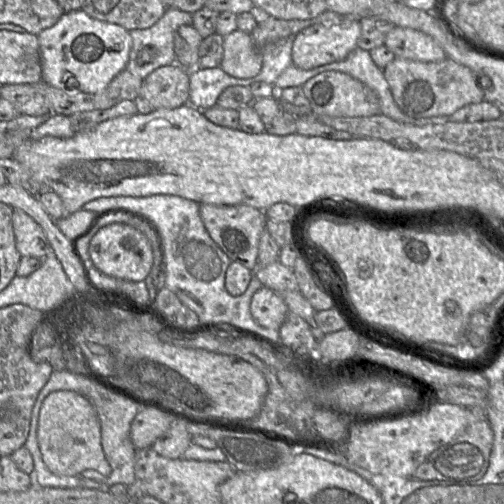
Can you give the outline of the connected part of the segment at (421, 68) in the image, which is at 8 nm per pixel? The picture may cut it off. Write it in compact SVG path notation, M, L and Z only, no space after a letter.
M395 57L382 71L397 106L415 119L451 116L465 105L484 100L484 90L476 75L468 67L449 57L440 62Z

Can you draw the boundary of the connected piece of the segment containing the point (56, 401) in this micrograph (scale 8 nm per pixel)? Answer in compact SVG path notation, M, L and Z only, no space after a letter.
M54 391L44 399L38 419L37 441L45 465L56 475L75 476L87 469L96 470L104 476L111 473L101 445L100 423L96 410L86 397L77 392Z

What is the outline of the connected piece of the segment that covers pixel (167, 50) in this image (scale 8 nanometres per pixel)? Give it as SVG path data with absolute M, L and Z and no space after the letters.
M167 8L153 26L128 31L132 37L132 48L124 70L144 79L155 69L174 64L174 35L182 25L192 25L192 14Z

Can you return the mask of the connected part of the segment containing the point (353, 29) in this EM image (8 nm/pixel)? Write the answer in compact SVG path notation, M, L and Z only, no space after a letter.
M343 18L336 24L313 24L296 34L292 44L292 64L308 70L344 60L357 47L360 18Z

